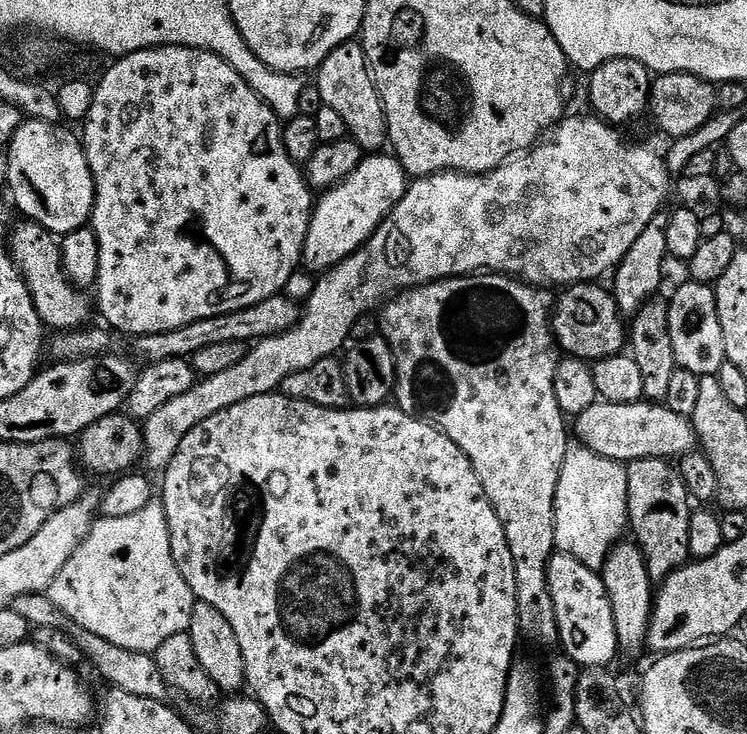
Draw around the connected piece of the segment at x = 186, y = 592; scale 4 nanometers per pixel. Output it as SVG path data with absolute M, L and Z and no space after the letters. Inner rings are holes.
M154 498L143 510L138 510L138 514L126 514L125 517L105 515L103 519L97 519L93 523L92 529L88 532L88 537L78 546L78 550L74 550L74 554L66 562L66 566L62 566L62 570L54 578L54 582L48 588L46 595L50 598L50 602L54 602L54 606L58 606L58 610L62 610L62 614L66 614L74 622L78 622L78 626L86 626L86 630L90 630L90 634L98 634L98 638L106 638L106 642L114 642L114 646L122 646L126 650L155 654L158 646L162 646L162 642L170 634L187 632L192 617L192 607L198 602L196 597L192 595L190 586L186 586L186 578L182 578L182 574L174 562L164 501L160 498Z

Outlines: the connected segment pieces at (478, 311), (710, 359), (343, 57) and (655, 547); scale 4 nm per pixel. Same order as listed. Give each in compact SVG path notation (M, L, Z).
M469 274L467 276L453 276L447 280L437 280L434 284L426 284L419 288L413 288L411 291L401 292L395 298L387 301L384 312L384 329L382 329L382 335L387 340L388 345L392 348L392 353L396 359L396 390L394 393L395 403L400 407L403 412L410 414L411 416L421 417L440 429L441 432L447 434L450 438L450 442L454 442L462 449L465 454L470 458L470 462L474 466L474 470L478 474L478 478L482 482L482 490L486 490L486 498L490 502L490 506L494 506L494 514L498 514L498 522L502 522L502 530L506 534L506 542L510 546L510 554L514 558L514 574L516 575L516 601L518 602L518 624L520 626L520 636L523 639L533 640L536 644L553 644L553 646L559 645L560 631L558 630L558 618L554 614L554 602L550 598L550 590L548 589L548 562L551 559L553 550L556 548L556 527L554 526L553 511L556 509L556 487L558 486L558 478L560 477L560 471L562 470L562 462L566 458L570 447L570 441L568 441L568 432L570 436L570 428L566 423L566 417L564 411L558 406L558 398L554 398L554 374L556 373L557 366L560 365L562 359L561 353L558 351L558 345L556 343L556 337L552 334L550 327L550 308L544 305L544 300L539 296L535 287L529 286L527 283L521 282L519 279L513 278L507 274Z
M687 282L676 293L672 300L667 301L668 306L668 330L670 334L670 346L674 346L674 358L679 367L690 370L694 375L715 376L722 365L727 361L726 342L722 342L722 322L718 318L718 302L716 301L716 289L708 282Z
M356 42L339 44L325 58L315 76L314 84L320 90L323 107L334 110L341 116L342 122L346 122L348 127L348 136L356 139L355 143L365 153L379 153L383 149L380 147L388 144L388 123L380 92L368 71L368 60L364 56L363 47Z
M644 457L629 460L628 473L628 524L648 564L648 575L653 581L663 581L669 572L687 563L690 558L690 514L693 505L687 486L679 471L672 469L667 460Z

